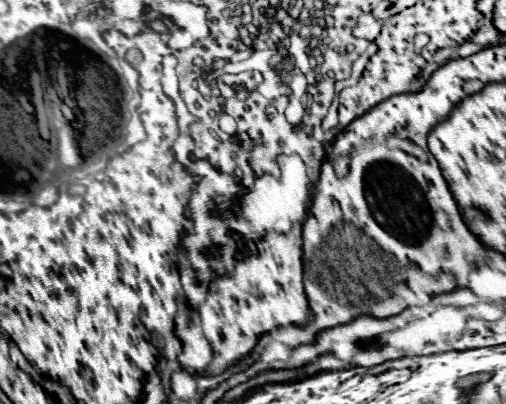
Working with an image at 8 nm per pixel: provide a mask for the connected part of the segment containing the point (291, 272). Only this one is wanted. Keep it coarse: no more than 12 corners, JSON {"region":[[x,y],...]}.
{"region":[[301,228],[241,250],[198,306],[221,374],[279,326],[307,326]]}

